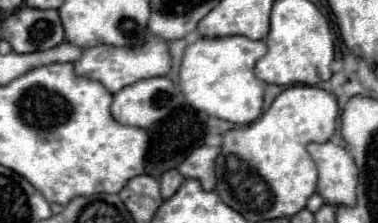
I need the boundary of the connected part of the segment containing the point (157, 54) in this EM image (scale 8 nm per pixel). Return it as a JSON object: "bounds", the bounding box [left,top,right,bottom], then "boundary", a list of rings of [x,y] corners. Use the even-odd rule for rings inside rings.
{"bounds":[75,39,171,93],"boundary":[[[147,39],[143,45],[137,47],[97,45],[93,49],[87,49],[85,57],[81,57],[81,61],[75,61],[75,65],[77,65],[77,73],[85,77],[93,77],[95,81],[101,81],[111,93],[117,93],[119,89],[135,81],[167,75],[171,71],[171,53],[169,53],[169,45],[163,39]]]}

